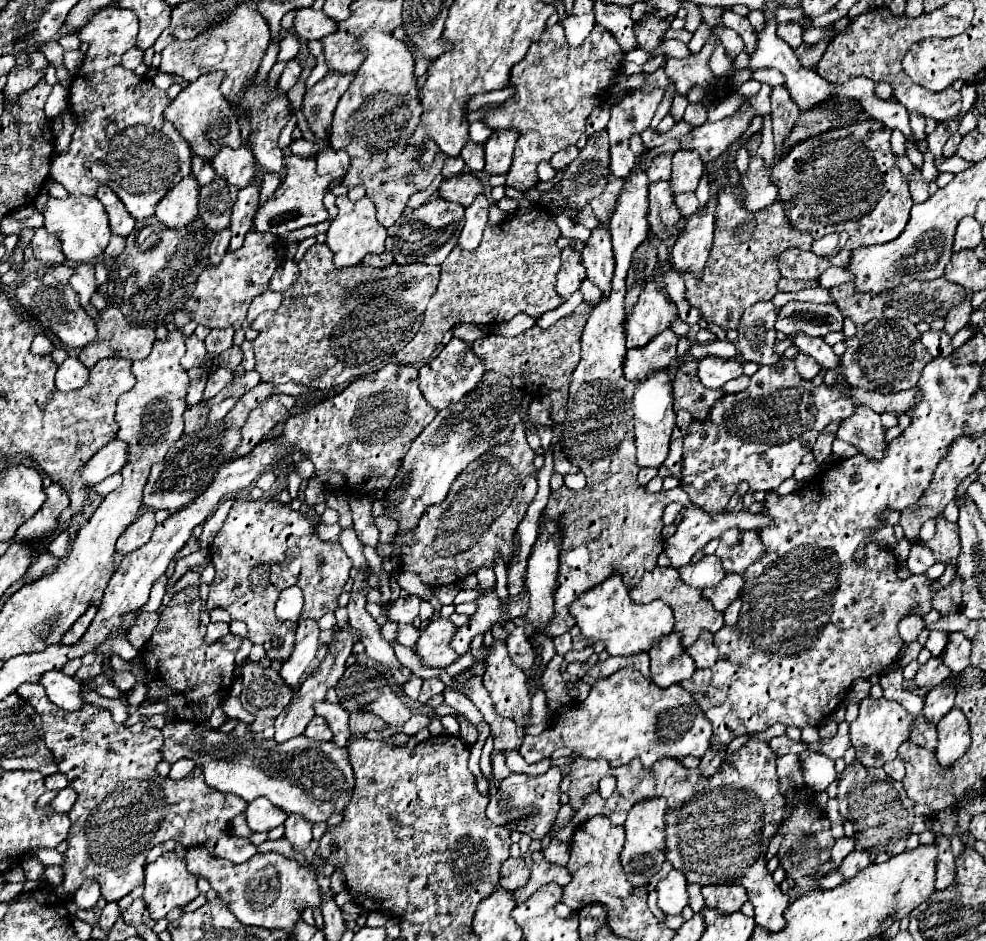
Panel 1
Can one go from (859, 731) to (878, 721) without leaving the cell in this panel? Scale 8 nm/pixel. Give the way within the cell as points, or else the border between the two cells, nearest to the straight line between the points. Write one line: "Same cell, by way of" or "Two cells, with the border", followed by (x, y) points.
Same cell, by way of (868, 721)

